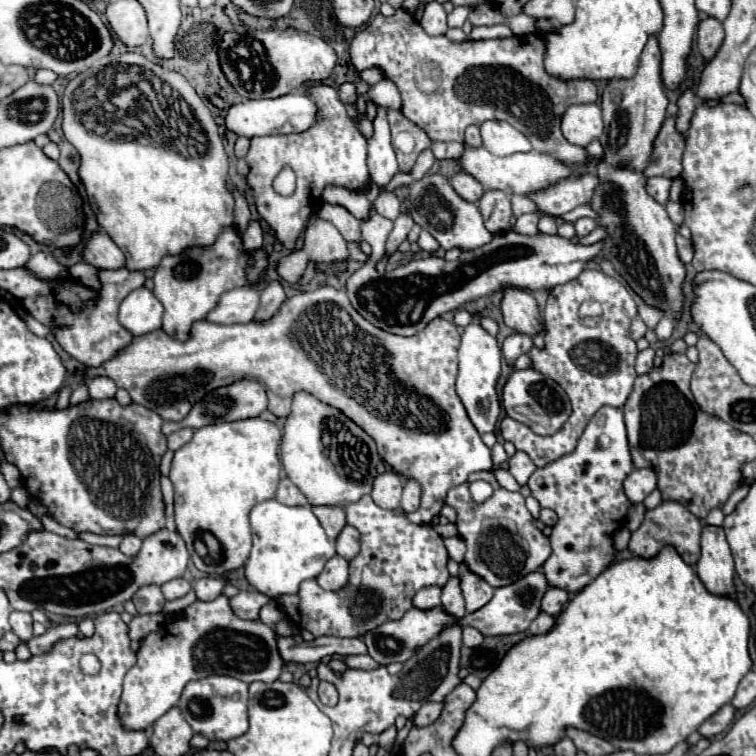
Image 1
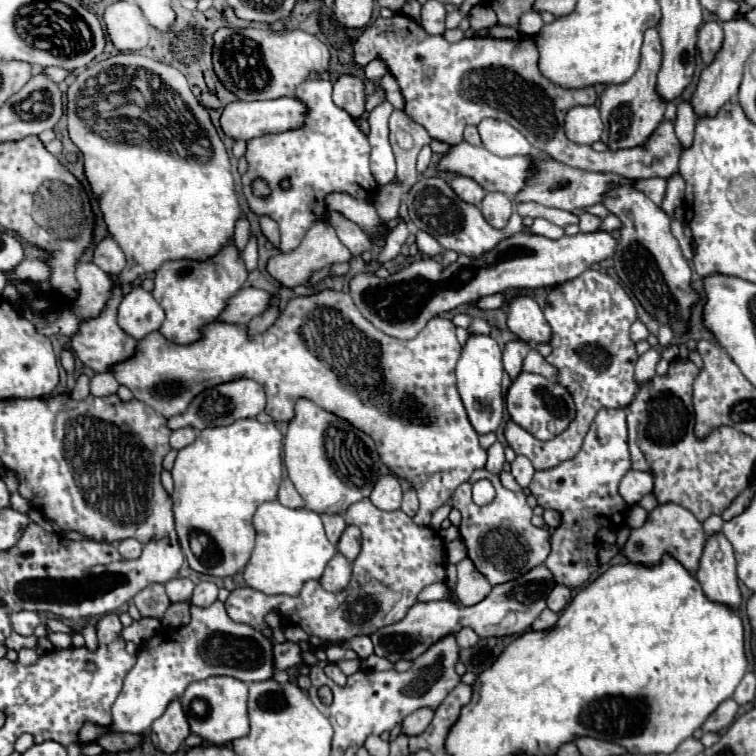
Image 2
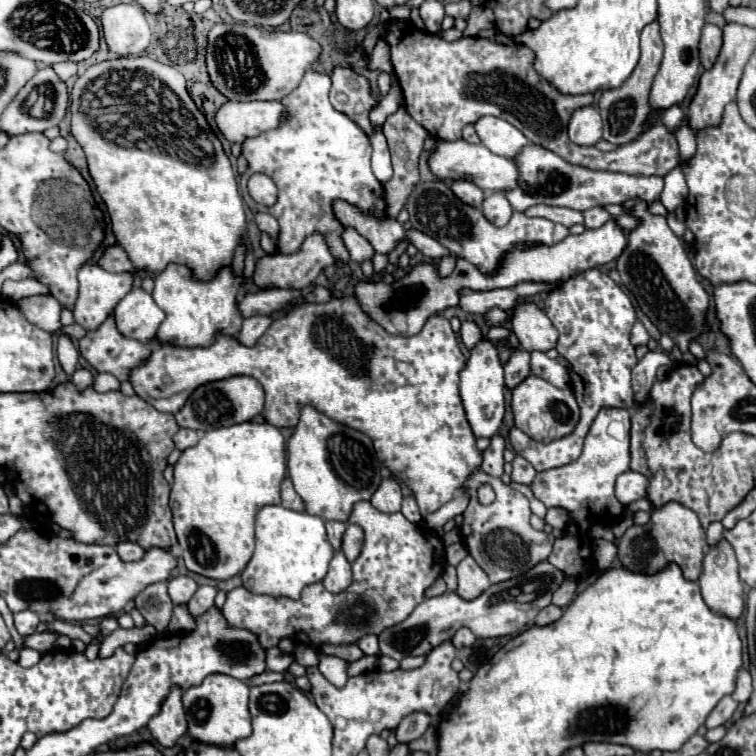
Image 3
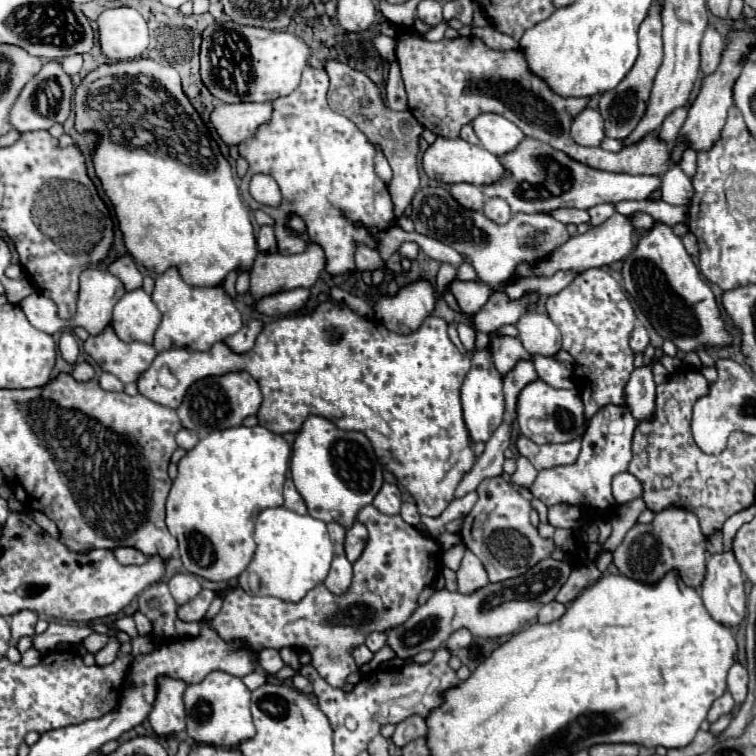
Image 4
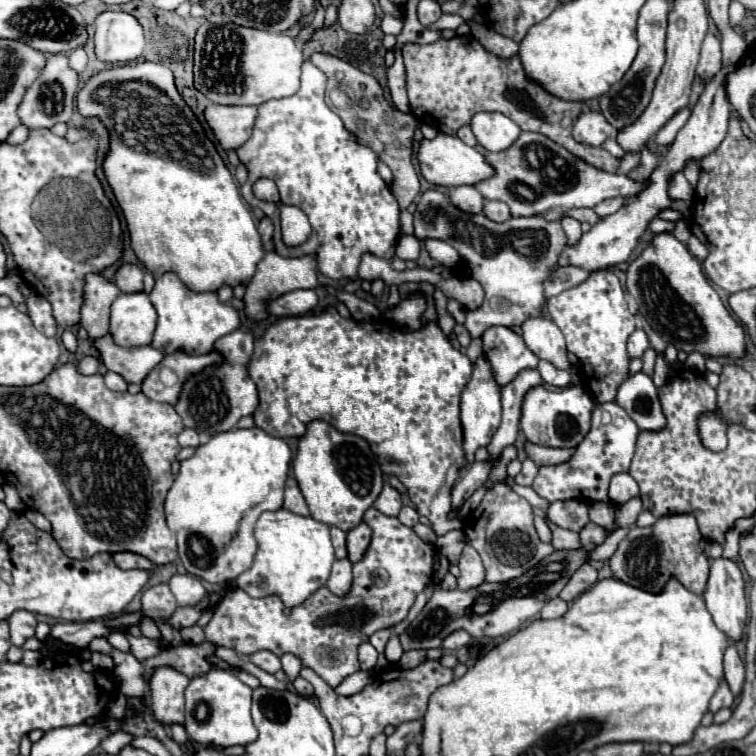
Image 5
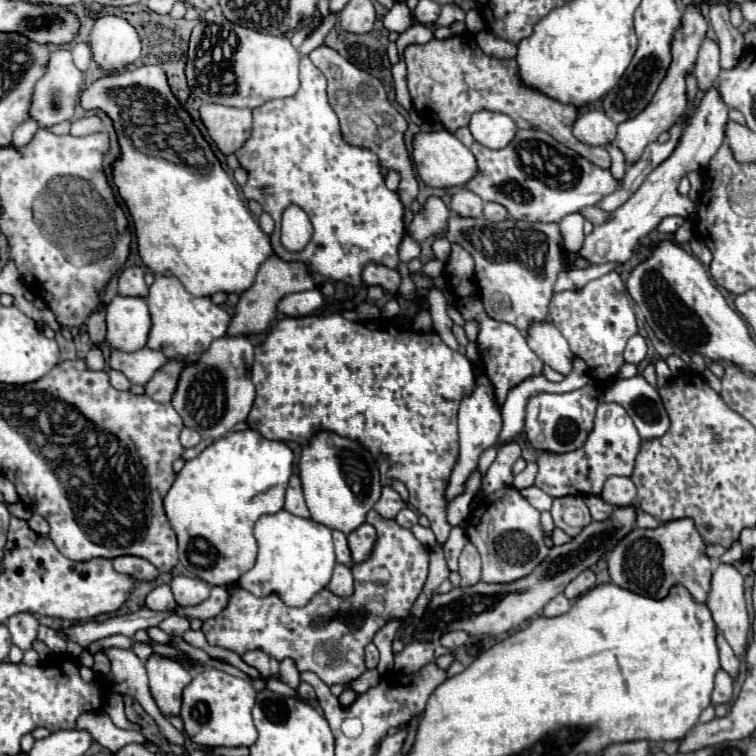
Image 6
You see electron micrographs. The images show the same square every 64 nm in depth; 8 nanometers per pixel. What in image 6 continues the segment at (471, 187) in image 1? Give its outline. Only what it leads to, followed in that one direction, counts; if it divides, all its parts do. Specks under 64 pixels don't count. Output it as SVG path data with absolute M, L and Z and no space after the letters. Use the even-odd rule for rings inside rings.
M458 188L458 190L452 194L450 208L452 208L458 216L464 216L464 218L480 218L480 216L482 216L484 202L482 202L474 192L468 192L466 188Z

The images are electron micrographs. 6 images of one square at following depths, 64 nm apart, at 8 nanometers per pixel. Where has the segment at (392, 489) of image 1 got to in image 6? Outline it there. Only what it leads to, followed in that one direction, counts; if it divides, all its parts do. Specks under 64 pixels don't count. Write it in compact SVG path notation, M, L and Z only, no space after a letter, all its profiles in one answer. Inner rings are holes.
M390 486L382 488L382 498L376 502L374 510L382 516L382 518L396 518L396 514L404 508L406 504L402 502L402 498L398 496L396 490L392 490Z

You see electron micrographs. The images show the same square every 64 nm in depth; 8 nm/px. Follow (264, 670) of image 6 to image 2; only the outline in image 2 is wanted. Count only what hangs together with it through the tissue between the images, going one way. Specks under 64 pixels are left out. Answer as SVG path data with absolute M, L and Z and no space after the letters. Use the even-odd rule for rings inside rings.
M274 642L272 652L274 652L274 668L276 670L288 670L288 668L292 668L292 666L302 662L300 648L294 642L286 642L286 644Z

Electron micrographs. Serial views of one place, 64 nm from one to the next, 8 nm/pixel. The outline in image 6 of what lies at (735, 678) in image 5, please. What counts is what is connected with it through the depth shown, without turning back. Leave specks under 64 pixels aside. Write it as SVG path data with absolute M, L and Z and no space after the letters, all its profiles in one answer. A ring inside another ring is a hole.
M716 632L716 646L718 646L718 654L720 654L720 666L722 666L730 676L736 676L736 674L738 674L740 660L734 656L732 648L728 648L728 642L724 640L724 636L722 636L720 632Z

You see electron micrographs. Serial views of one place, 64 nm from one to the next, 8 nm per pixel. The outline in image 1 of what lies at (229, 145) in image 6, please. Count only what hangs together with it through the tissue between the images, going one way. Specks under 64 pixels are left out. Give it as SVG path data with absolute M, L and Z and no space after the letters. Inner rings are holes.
M288 94L270 100L244 100L228 108L226 128L236 136L268 136L268 134L292 134L304 132L316 122L316 104L306 94Z

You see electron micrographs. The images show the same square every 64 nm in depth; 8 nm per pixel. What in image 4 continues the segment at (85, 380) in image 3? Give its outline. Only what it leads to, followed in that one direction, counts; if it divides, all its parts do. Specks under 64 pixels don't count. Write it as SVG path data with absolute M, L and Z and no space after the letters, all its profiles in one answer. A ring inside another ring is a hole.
M76 364L74 366L74 372L72 372L72 376L76 376L76 380L90 380L90 378L94 378L94 366L92 364Z

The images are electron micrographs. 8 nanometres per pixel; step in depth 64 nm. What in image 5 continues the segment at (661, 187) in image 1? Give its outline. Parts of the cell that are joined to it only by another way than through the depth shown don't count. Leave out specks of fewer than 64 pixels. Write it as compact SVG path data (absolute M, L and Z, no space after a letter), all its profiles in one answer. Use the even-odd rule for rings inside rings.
M522 132L518 136L518 140L502 152L488 152L478 144L476 144L476 150L494 168L494 176L488 180L476 182L474 188L488 200L506 202L510 206L512 216L540 216L540 218L552 222L552 220L564 218L574 208L592 208L598 202L612 198L612 196L626 196L626 198L636 196L636 192L640 192L640 188L644 188L648 184L648 180L634 182L624 174L610 174L600 168L594 168L594 166L586 164L584 160L576 158L574 154L570 154L560 144L552 142L548 136L538 134L538 132ZM530 144L542 144L544 148L548 148L554 154L554 166L546 168L546 176L532 170L530 164L526 162L524 150Z

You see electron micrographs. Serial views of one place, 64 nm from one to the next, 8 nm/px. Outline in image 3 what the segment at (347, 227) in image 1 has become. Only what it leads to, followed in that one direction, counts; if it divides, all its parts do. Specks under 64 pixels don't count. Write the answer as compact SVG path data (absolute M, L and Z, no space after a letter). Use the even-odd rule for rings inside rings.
M346 228L342 238L344 238L344 244L346 244L348 252L350 252L350 258L352 258L356 264L362 264L364 260L372 260L372 258L374 258L372 254L376 254L376 252L374 252L372 244L370 244L364 236L360 236L356 230Z

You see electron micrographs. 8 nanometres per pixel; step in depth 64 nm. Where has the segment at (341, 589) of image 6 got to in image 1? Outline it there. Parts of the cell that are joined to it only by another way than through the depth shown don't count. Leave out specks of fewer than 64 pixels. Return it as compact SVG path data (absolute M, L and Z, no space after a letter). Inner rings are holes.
M342 556L330 558L316 580L324 590L340 590L348 582L348 560Z

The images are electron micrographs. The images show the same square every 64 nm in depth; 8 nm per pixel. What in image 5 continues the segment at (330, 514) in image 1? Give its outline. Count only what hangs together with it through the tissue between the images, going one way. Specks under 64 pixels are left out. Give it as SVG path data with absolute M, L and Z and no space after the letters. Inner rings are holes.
M330 528L330 534L332 534L332 544L336 548L336 558L346 558L348 552L346 552L346 534L340 530L340 528Z

